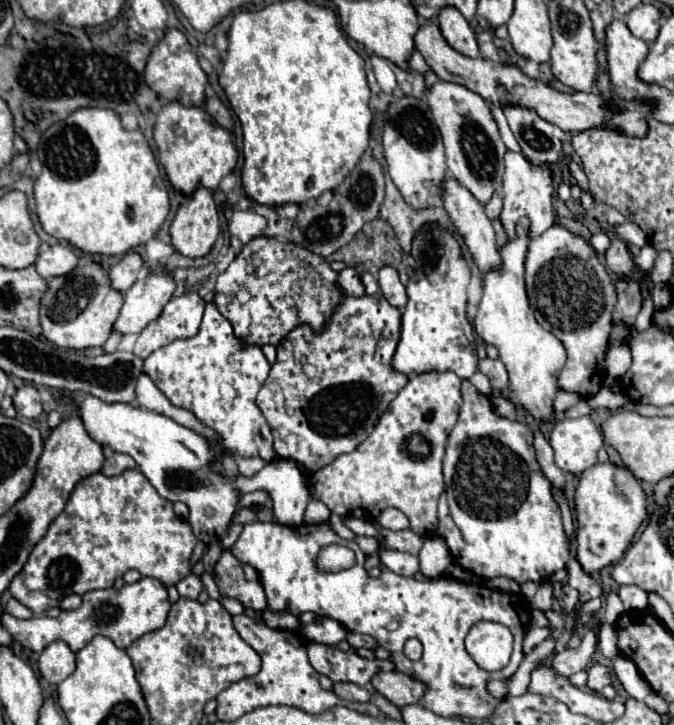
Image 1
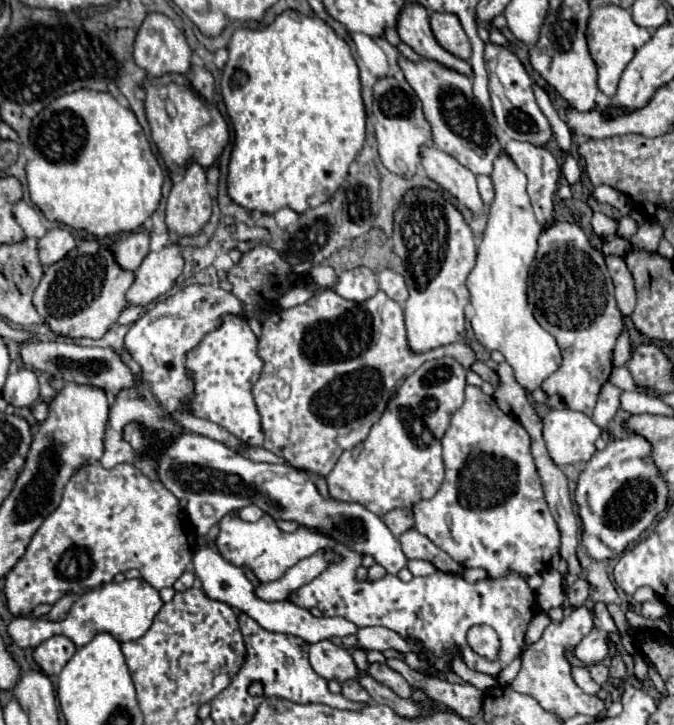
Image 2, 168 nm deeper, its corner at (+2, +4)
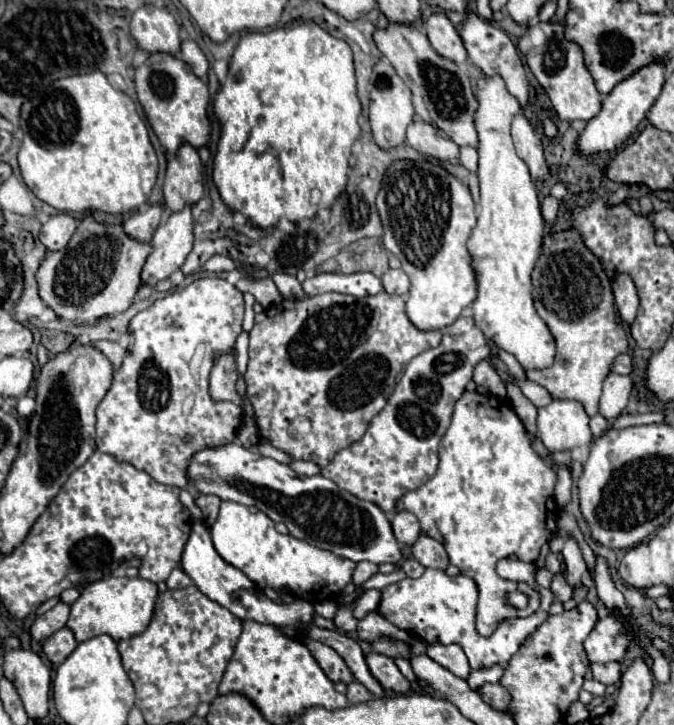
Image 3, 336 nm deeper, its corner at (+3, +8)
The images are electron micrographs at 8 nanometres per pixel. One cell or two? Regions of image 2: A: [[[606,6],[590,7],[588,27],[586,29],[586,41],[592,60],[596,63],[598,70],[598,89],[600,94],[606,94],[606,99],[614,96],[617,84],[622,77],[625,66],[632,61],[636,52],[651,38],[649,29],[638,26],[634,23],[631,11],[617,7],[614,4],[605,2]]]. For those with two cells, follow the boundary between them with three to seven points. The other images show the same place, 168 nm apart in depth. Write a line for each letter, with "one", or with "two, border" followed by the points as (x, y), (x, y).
A: one

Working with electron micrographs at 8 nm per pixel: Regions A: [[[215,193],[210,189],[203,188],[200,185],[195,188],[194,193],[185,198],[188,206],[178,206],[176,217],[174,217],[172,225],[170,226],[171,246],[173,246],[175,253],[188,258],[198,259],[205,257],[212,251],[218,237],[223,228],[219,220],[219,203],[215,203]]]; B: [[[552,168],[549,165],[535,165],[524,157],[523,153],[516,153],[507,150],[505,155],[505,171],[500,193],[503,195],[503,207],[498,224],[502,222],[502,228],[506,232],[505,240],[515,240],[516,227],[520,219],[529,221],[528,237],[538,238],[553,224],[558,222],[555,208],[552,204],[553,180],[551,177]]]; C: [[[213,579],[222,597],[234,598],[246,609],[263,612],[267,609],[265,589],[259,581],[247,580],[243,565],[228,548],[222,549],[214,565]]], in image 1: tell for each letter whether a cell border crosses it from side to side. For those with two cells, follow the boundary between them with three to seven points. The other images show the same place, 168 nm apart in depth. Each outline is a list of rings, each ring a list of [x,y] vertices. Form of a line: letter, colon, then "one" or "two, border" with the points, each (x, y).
A: one
B: one
C: one

